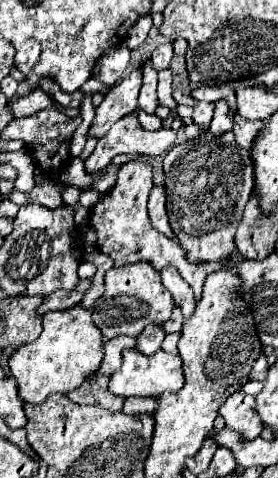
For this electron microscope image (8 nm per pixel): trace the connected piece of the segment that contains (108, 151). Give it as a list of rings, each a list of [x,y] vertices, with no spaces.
[[[133,111],[113,123],[107,135],[97,141],[95,151],[85,161],[89,173],[103,171],[119,153],[163,155],[175,145],[175,131],[145,131],[139,123],[139,113]]]

